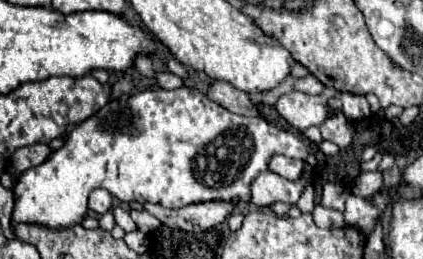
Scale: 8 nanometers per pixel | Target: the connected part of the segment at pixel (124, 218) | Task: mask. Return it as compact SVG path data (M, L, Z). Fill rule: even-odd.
M115 207L113 209L113 215L115 215L115 223L123 229L123 231L135 231L137 229L137 225L133 223L133 219L129 217L129 213L125 211L125 209L121 209L121 207Z

